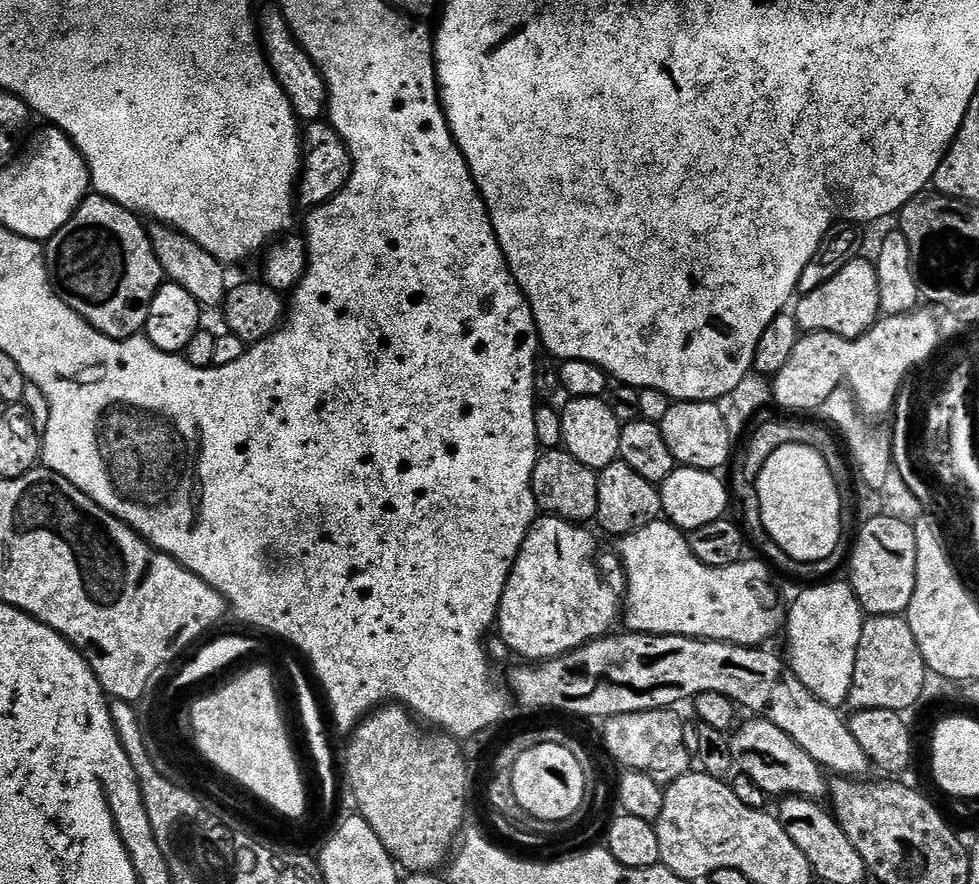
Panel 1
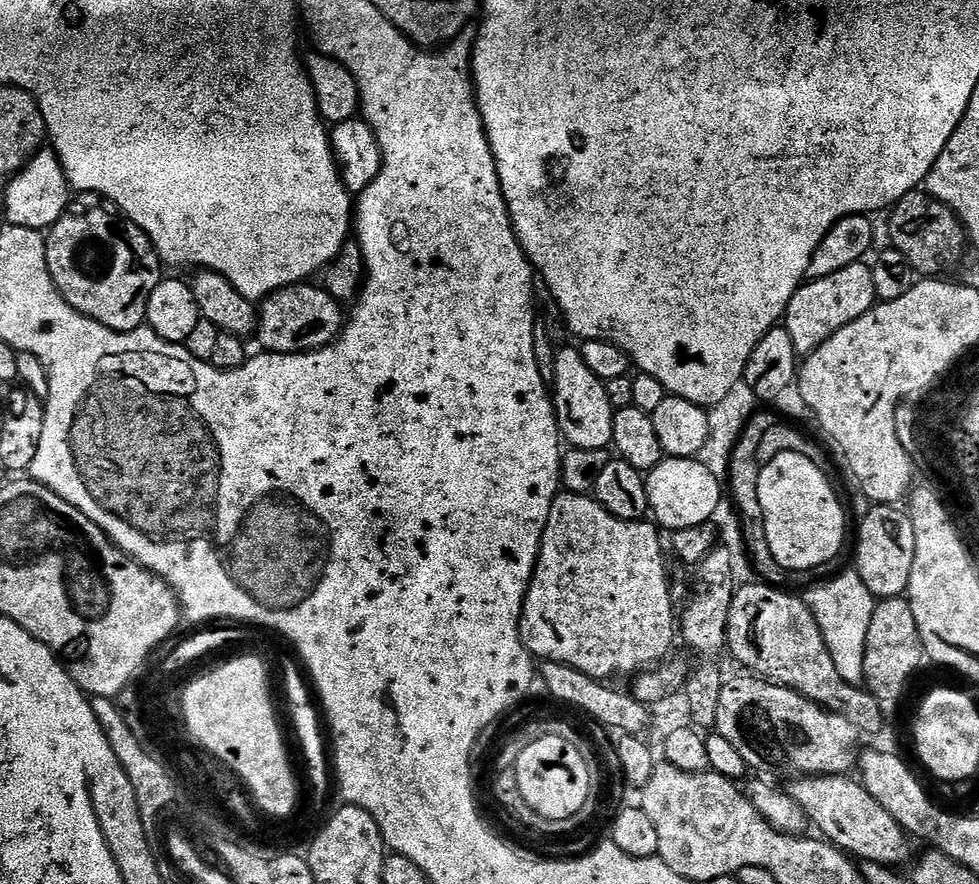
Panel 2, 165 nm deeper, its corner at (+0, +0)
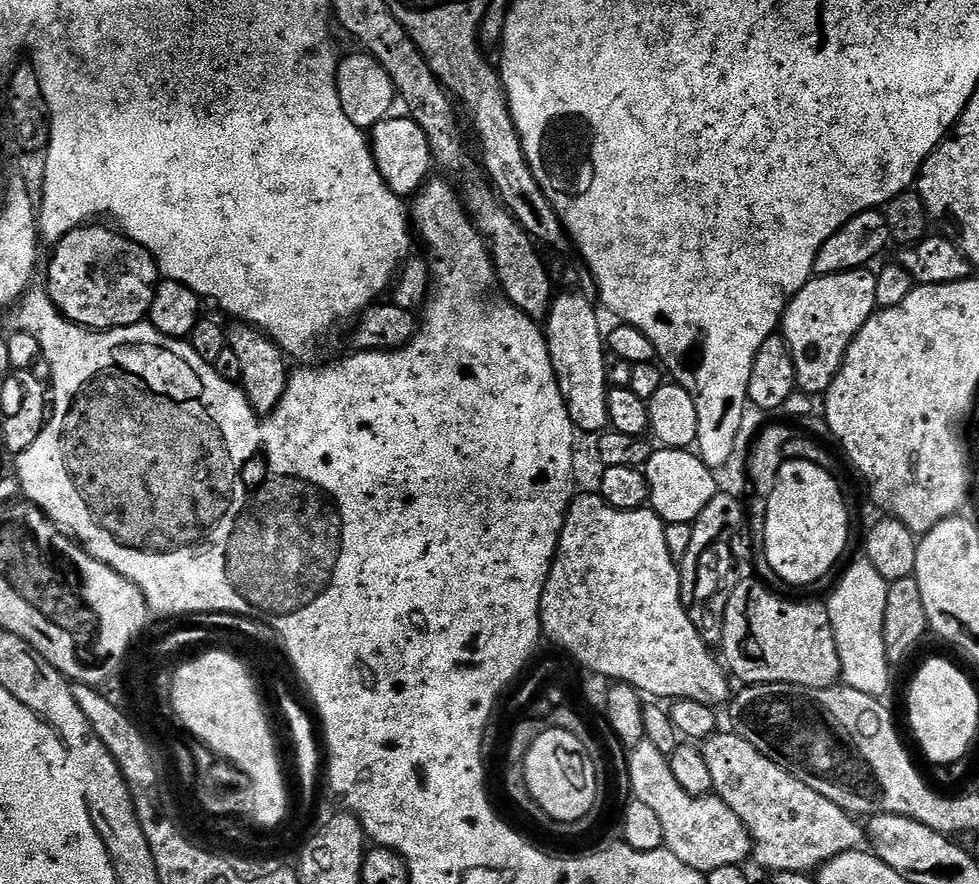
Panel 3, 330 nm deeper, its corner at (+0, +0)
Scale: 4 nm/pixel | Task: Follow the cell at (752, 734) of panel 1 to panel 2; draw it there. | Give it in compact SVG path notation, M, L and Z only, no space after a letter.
M802 776L789 783L786 791L802 806L813 825L820 827L819 835L836 845L857 861L900 866L908 860L913 841L904 827L874 802L874 798L859 779L846 776Z

